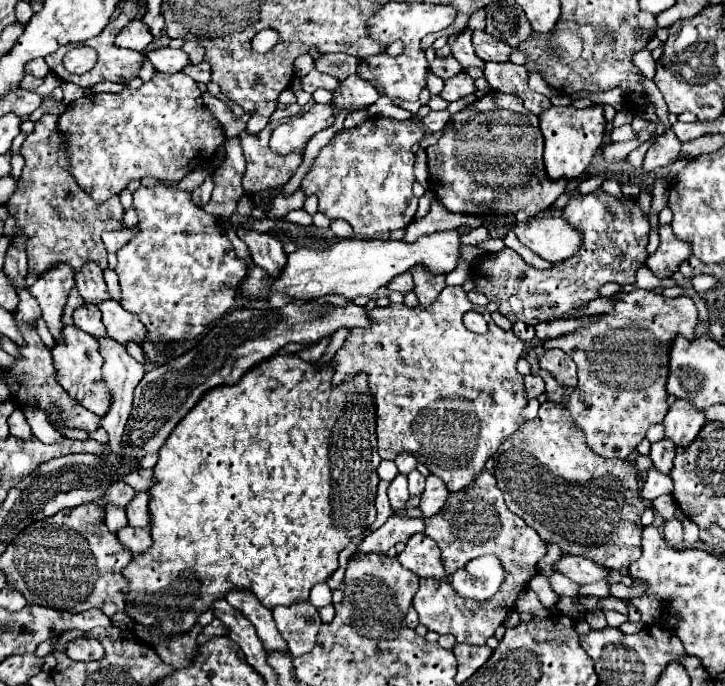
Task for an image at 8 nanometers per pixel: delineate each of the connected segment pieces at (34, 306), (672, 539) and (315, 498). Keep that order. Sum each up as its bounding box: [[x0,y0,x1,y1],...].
[[14,289,40,325],[664,519,684,549],[122,355,378,637]]

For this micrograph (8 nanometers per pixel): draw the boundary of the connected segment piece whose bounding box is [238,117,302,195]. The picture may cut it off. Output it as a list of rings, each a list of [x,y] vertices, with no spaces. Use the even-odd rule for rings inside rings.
[[[285,117],[280,120],[270,121],[266,125],[266,129],[262,129],[260,133],[252,135],[252,133],[240,133],[238,139],[240,139],[240,145],[242,145],[242,151],[244,151],[244,159],[246,159],[246,173],[244,173],[244,179],[242,179],[242,185],[244,185],[244,191],[248,195],[256,195],[264,189],[270,189],[270,187],[278,187],[278,185],[286,185],[288,179],[294,175],[294,171],[298,169],[300,161],[302,161],[302,153],[300,151],[292,151],[288,155],[278,155],[276,151],[270,149],[268,141],[272,131],[278,127],[278,125],[283,123],[288,123],[291,121],[292,117]]]

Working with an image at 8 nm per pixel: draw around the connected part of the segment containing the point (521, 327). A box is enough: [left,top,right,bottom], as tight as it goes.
[512,321,534,341]

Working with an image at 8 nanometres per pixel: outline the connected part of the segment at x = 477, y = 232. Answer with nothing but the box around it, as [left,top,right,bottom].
[460,226,489,246]

